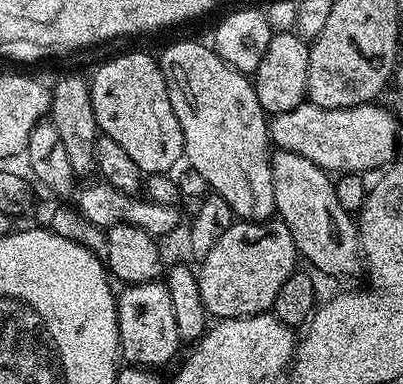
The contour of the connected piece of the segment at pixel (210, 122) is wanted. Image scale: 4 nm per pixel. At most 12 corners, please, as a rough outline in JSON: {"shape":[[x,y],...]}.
{"shape":[[208,43],[159,52],[184,163],[234,217],[276,213],[267,113]]}

